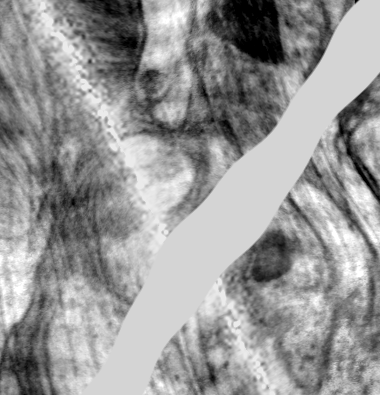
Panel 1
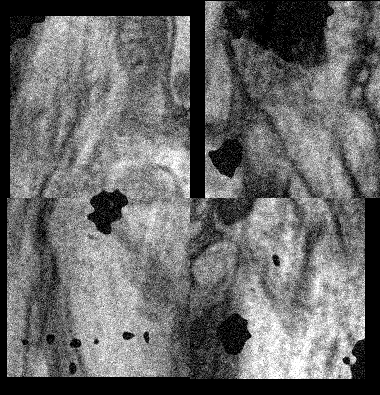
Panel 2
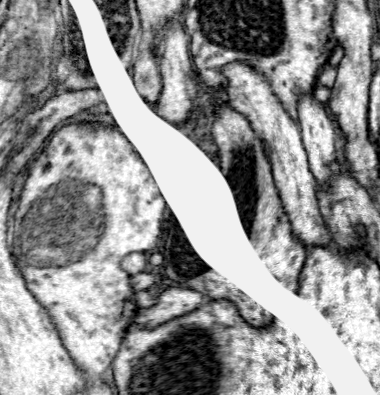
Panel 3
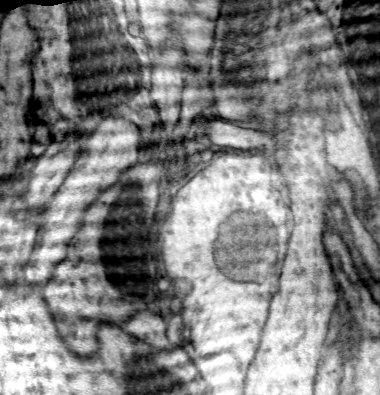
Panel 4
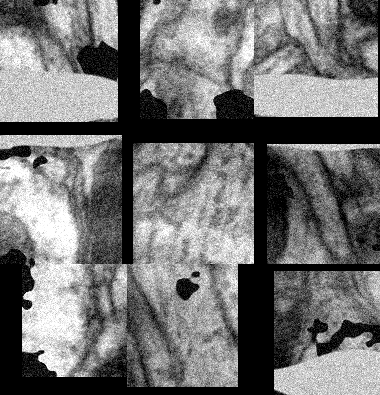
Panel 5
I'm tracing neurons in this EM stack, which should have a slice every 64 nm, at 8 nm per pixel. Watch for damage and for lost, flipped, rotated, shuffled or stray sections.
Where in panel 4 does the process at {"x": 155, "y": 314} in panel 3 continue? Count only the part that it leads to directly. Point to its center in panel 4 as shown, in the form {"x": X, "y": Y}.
{"x": 145, "y": 326}

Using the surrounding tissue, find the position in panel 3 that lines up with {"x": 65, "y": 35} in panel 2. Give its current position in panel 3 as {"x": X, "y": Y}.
{"x": 21, "y": 39}

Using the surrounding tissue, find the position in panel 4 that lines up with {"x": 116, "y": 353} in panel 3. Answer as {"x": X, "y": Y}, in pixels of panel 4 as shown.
{"x": 200, "y": 379}

